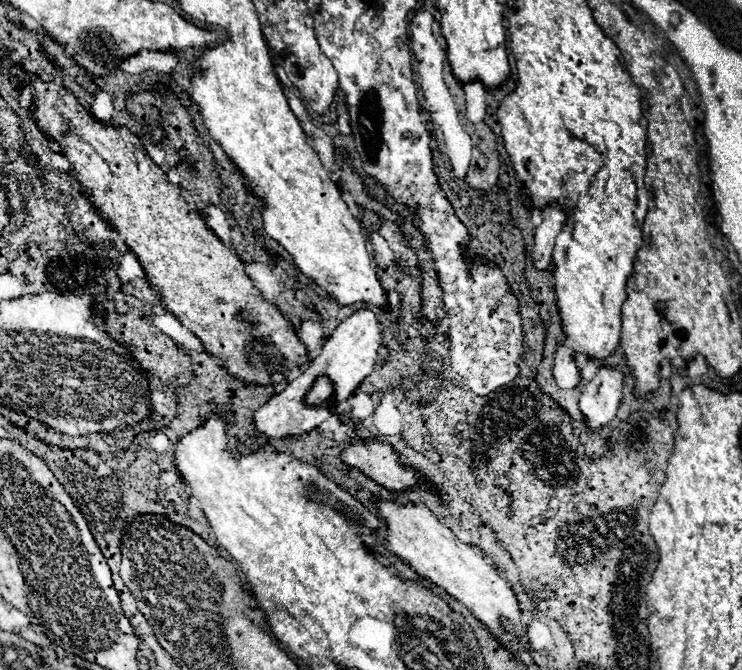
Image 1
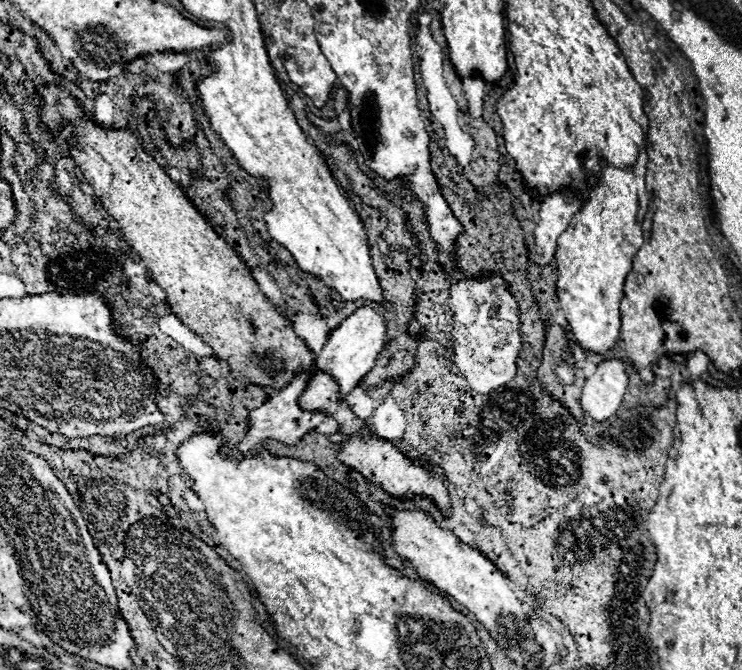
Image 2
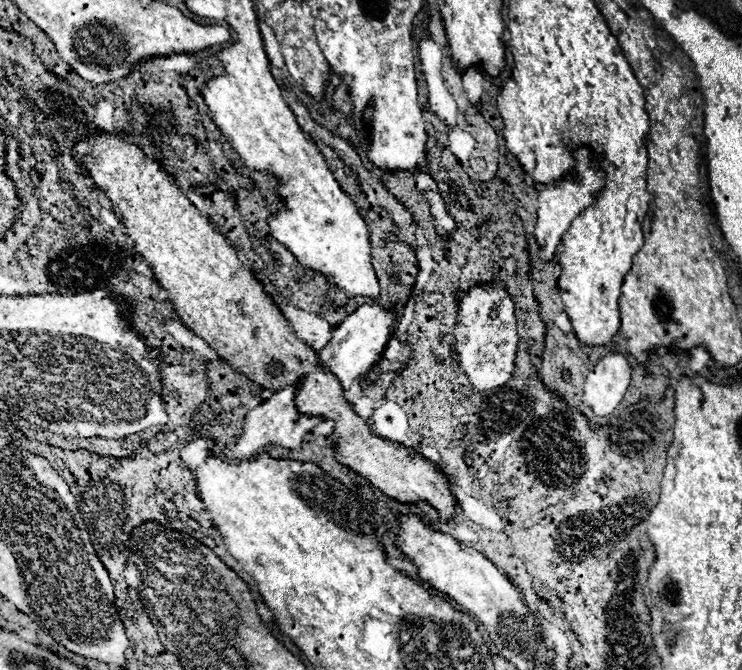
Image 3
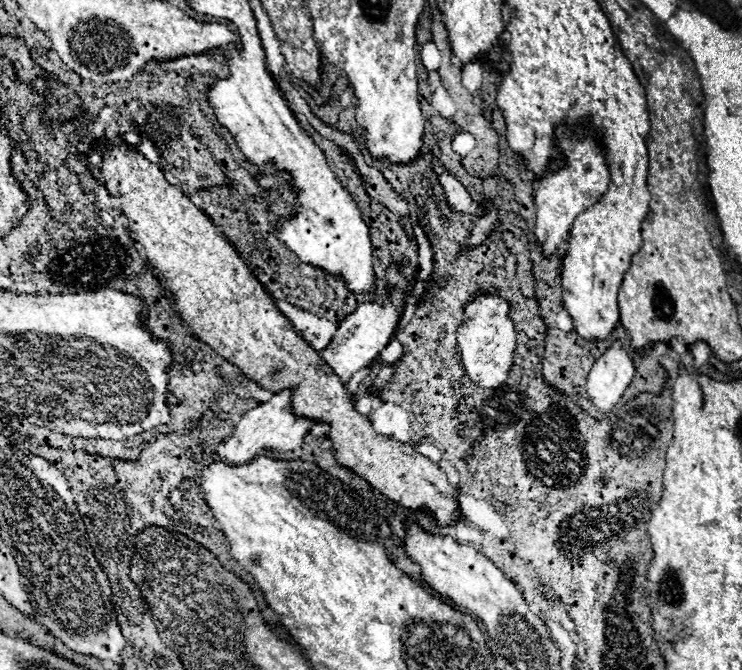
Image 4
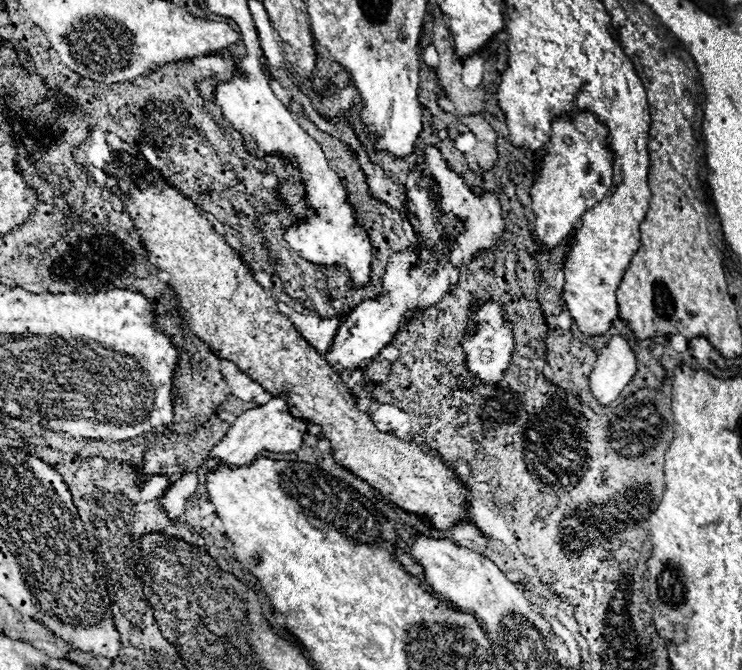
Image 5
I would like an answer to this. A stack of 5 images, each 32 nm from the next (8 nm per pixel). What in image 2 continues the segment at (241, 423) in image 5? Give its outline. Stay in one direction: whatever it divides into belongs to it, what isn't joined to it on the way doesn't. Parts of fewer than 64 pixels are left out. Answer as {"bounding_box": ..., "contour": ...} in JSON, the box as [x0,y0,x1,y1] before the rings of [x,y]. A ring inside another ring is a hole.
{"bounding_box":[238,372,328,456],"contour":[[[304,372],[300,376],[296,376],[296,380],[292,380],[288,386],[284,386],[278,394],[270,396],[268,402],[264,402],[260,408],[250,412],[250,430],[246,434],[246,438],[238,444],[238,454],[246,456],[252,454],[252,450],[256,446],[260,446],[264,440],[278,440],[284,444],[296,444],[304,434],[308,434],[310,430],[314,430],[320,422],[324,422],[328,418],[326,412],[310,412],[310,410],[302,410],[298,400],[302,396],[302,392],[306,390],[310,380],[310,372]]]}

